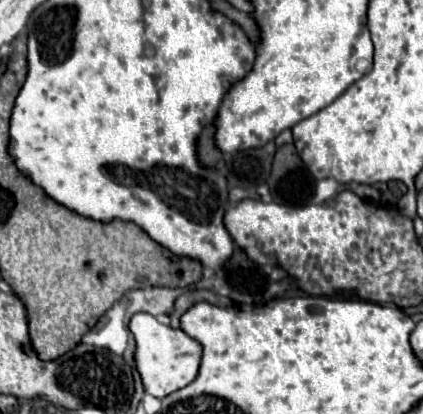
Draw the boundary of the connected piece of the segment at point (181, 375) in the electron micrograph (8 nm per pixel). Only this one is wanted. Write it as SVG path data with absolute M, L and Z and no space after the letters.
M135 314L129 320L129 330L135 338L135 366L143 380L145 392L155 398L163 398L181 386L193 382L201 362L201 344L193 342L183 330L173 330L167 324L159 324L151 314Z

